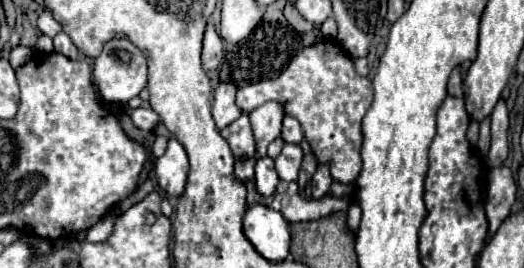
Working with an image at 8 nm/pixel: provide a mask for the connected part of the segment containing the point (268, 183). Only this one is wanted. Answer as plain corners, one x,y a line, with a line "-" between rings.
271,157
257,159
253,181
255,181
257,193
261,193
263,197
269,197
269,195
275,193
275,189
279,185
279,177
277,177
277,171
275,171
275,165
273,165

